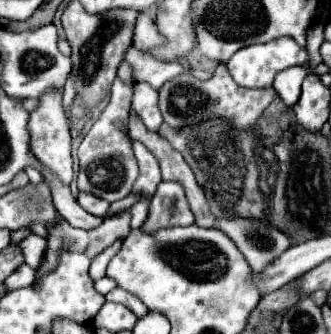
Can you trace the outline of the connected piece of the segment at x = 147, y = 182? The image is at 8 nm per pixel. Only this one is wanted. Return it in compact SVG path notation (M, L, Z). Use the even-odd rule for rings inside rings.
M134 141L132 147L134 147L134 155L138 159L138 165L140 165L140 175L136 179L136 187L132 187L132 193L146 194L148 198L151 198L158 183L162 181L158 161L142 143Z

